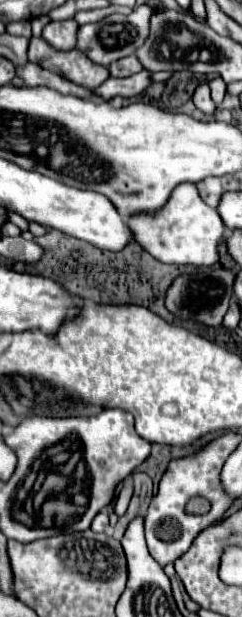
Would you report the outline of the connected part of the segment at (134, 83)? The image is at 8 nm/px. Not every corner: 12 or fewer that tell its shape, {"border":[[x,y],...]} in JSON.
{"border":[[149,72],[107,78],[91,90],[95,98],[131,98],[149,86]]}

